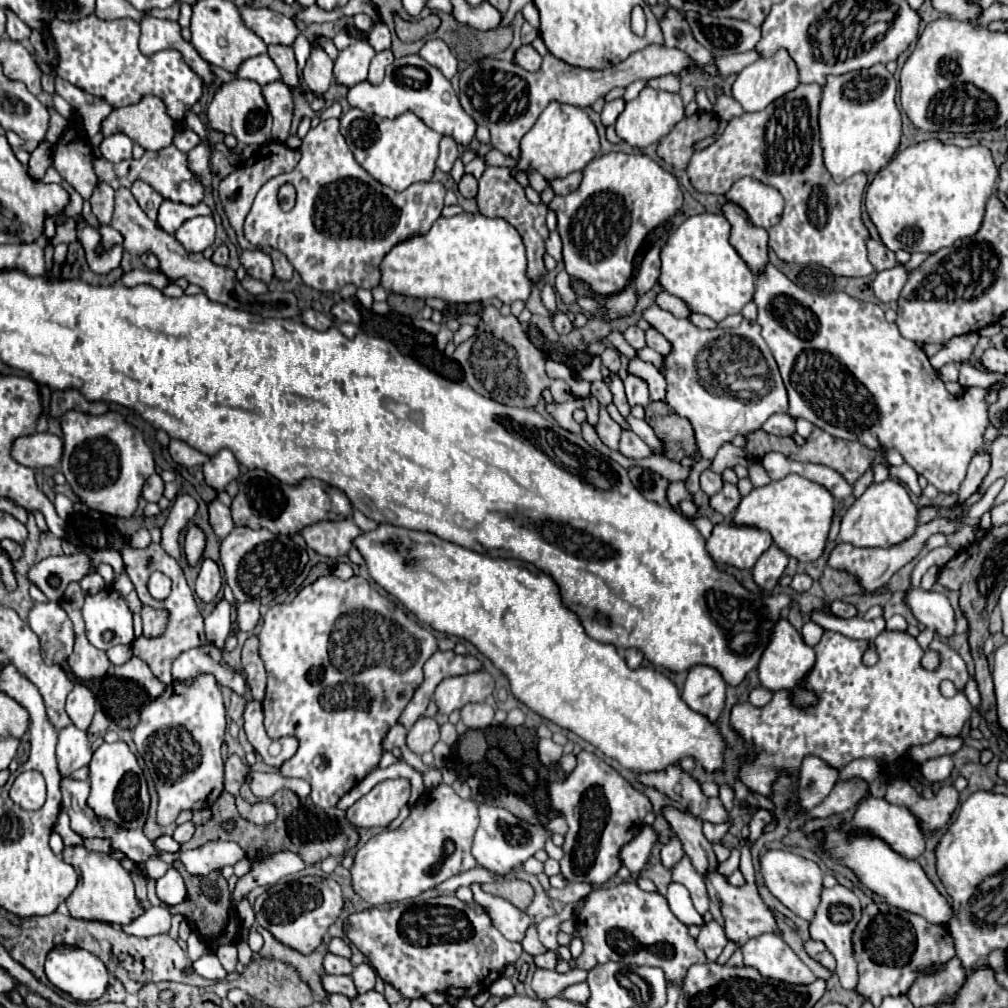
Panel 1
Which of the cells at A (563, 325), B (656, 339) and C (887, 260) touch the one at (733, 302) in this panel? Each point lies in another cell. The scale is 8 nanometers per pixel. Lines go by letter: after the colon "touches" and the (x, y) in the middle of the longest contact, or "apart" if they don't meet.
A: apart
B: apart
C: apart

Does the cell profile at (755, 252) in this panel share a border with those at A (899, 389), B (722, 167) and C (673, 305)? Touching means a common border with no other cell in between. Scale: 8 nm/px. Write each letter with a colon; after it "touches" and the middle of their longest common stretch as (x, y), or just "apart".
A: touches (762, 269)
B: touches (768, 238)
C: apart

